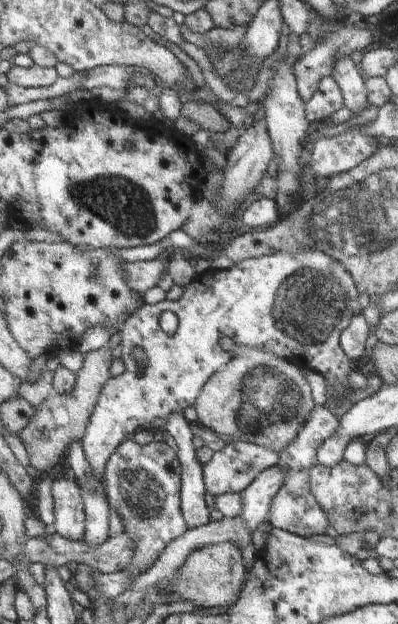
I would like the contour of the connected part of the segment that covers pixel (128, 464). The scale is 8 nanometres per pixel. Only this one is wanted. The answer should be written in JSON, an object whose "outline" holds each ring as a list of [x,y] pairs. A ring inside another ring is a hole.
{"outline":[[[131,436],[109,458],[102,486],[110,507],[121,519],[124,532],[134,543],[133,559],[123,571],[137,578],[160,561],[161,554],[189,530],[181,511],[180,459],[165,442],[153,441],[145,446],[139,446]]]}

